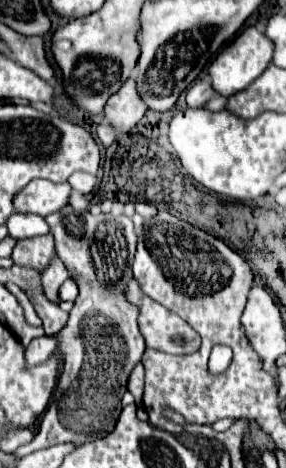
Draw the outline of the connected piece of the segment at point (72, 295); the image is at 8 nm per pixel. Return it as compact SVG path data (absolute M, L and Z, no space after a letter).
M67 278L59 288L59 300L75 300L75 298L77 298L77 284L71 278Z

